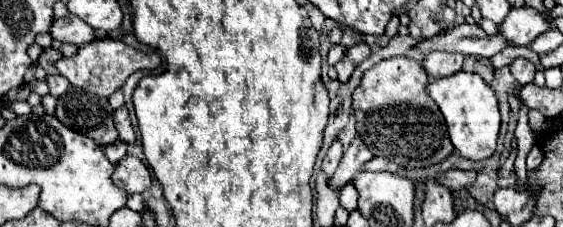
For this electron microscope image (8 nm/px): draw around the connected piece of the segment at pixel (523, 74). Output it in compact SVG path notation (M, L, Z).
M515 59L515 61L511 61L509 69L511 69L513 77L515 77L521 85L531 83L533 77L535 77L535 71L537 71L535 65L533 65L529 59Z

